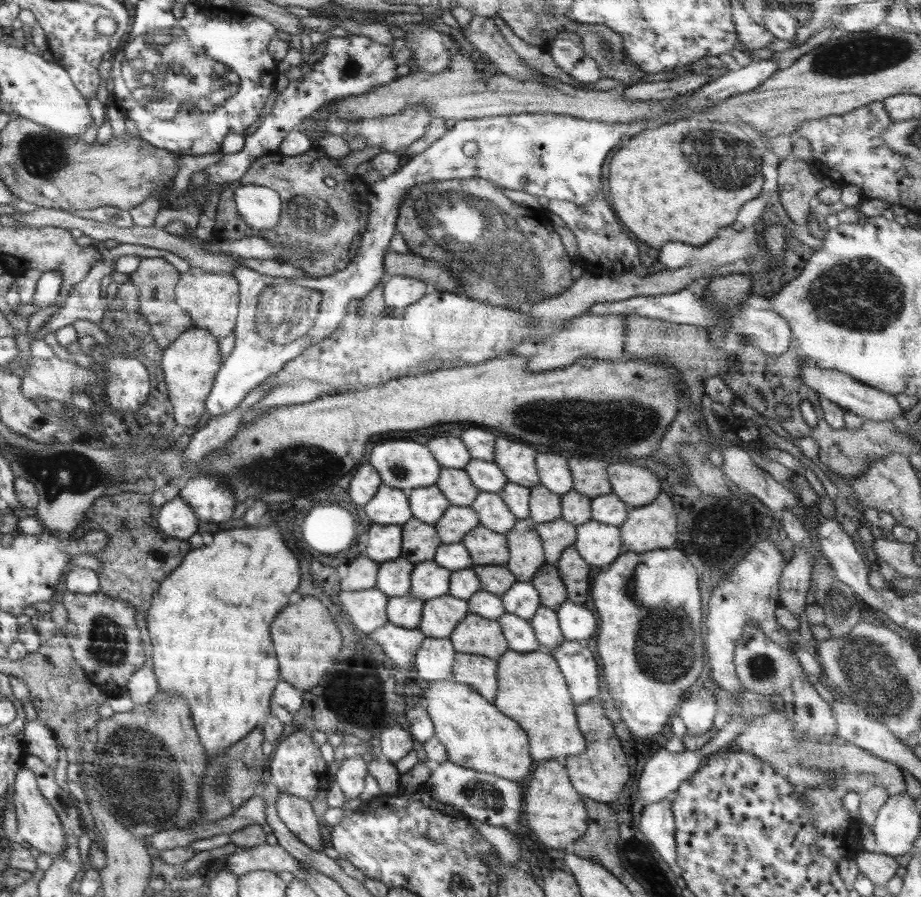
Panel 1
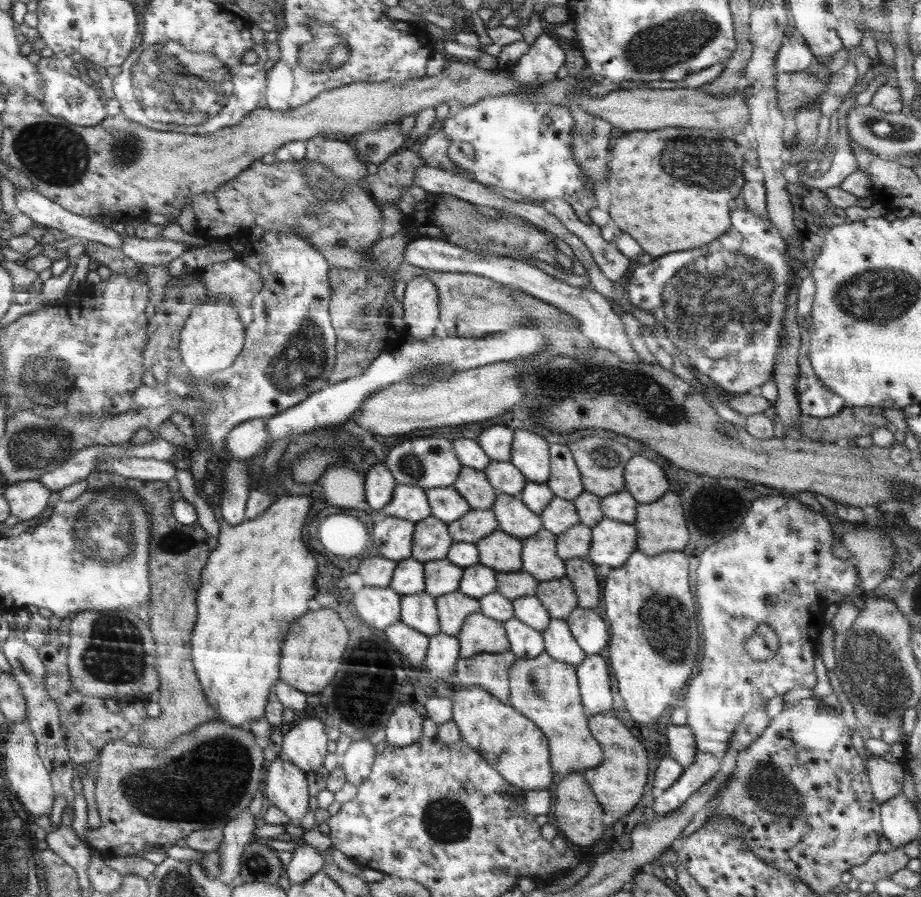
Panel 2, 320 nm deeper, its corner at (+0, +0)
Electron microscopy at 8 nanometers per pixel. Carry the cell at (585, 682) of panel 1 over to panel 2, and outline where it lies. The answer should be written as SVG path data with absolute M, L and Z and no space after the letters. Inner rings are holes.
M599 653L586 655L575 667L585 715L607 713L612 708L608 664Z

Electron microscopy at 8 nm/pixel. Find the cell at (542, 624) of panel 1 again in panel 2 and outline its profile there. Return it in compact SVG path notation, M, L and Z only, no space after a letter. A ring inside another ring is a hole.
M551 618L547 627L542 631L542 638L546 654L556 660L576 667L587 655L576 642L565 619Z

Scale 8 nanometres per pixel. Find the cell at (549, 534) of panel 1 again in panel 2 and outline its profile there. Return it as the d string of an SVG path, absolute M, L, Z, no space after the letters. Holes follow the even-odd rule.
M576 524L557 535L557 555L567 561L572 558L588 558L591 545L591 528Z

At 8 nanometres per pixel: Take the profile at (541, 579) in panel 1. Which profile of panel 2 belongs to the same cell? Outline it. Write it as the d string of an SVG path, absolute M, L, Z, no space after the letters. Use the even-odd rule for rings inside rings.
M566 576L541 581L535 595L541 600L550 618L565 619L578 607L575 588Z

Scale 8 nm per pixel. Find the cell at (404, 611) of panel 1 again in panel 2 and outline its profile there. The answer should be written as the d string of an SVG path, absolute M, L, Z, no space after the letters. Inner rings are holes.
M426 592L401 595L401 621L427 637L440 634L436 598Z

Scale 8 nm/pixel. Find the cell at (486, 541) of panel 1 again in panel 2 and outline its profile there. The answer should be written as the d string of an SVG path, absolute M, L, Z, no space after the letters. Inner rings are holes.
M500 530L476 542L479 563L495 571L515 572L522 568L523 540Z

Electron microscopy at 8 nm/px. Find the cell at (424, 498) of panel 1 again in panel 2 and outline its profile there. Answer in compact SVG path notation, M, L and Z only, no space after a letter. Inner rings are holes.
M452 487L425 489L431 508L431 515L442 522L454 522L462 518L471 506L462 495Z

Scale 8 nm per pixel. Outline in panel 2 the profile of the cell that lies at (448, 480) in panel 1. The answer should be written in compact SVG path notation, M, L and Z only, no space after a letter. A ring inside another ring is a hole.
M466 466L461 469L453 486L472 509L491 509L498 495L498 490L488 482L484 471Z

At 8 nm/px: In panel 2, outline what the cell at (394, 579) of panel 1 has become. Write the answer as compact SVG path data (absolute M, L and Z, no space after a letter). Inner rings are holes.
M412 556L397 561L389 587L399 595L422 593L425 590L424 563Z

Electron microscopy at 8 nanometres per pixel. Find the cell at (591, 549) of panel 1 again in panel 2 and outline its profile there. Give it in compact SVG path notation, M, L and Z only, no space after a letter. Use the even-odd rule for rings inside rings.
M604 517L596 526L591 528L591 545L588 559L595 567L606 565L611 568L622 566L628 557L637 549L637 532L633 523L615 521Z

